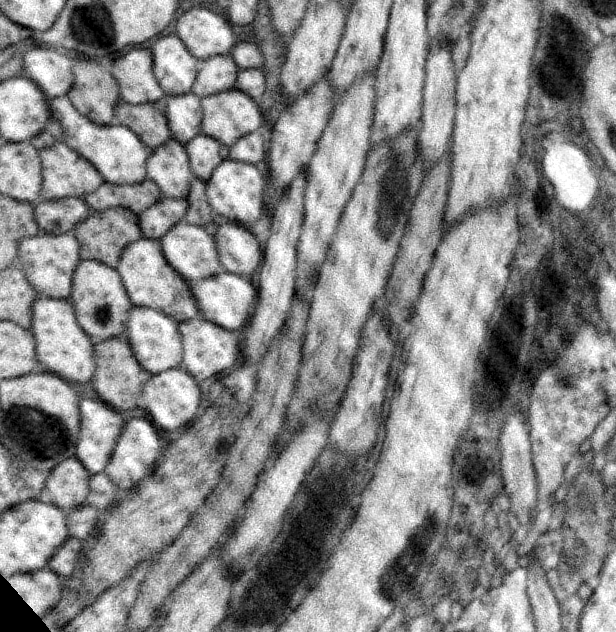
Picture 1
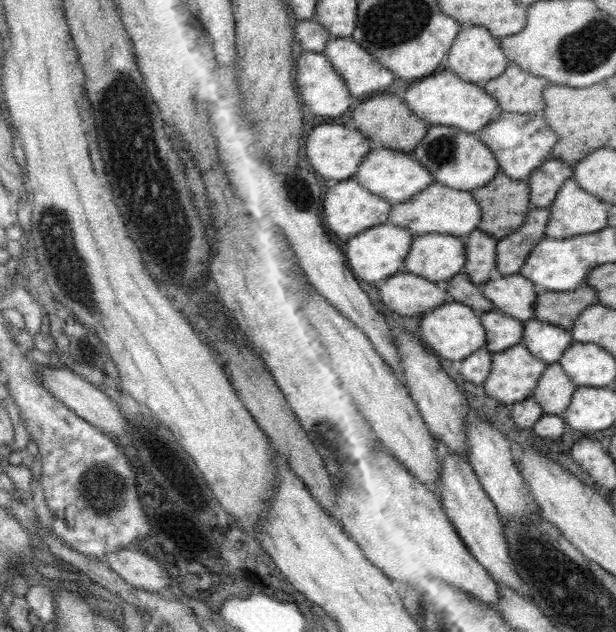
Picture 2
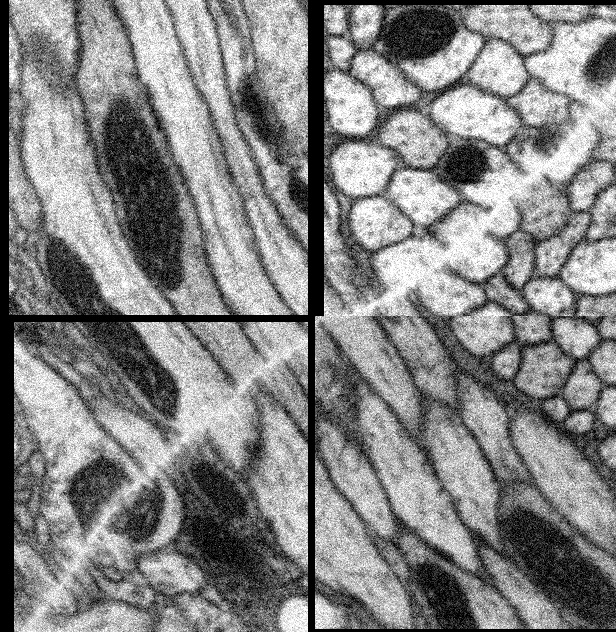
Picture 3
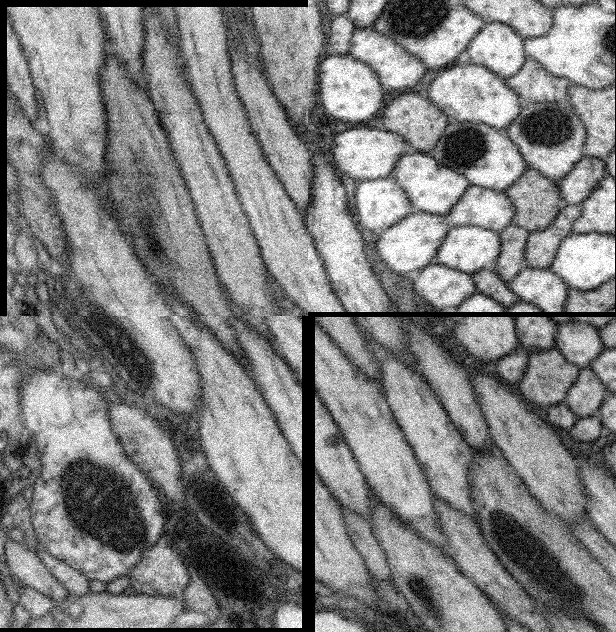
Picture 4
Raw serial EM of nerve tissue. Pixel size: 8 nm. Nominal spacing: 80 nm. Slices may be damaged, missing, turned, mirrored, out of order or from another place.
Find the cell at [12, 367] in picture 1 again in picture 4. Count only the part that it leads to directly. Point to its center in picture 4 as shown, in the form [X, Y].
[497, 47]

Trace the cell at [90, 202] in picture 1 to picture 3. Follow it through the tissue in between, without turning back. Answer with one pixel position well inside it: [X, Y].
[550, 254]

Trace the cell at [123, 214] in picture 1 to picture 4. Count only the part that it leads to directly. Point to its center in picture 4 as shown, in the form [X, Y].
[536, 200]

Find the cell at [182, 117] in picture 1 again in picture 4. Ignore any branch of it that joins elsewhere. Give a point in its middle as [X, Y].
[579, 342]

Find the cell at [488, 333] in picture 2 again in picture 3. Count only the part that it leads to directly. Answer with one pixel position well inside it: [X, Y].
[531, 326]

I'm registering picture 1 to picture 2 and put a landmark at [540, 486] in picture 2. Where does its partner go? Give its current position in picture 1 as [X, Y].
[293, 21]

